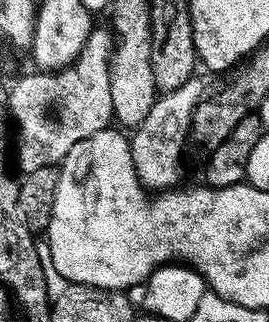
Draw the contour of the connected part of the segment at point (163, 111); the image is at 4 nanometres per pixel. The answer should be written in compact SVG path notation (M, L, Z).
M201 77L187 80L180 88L167 90L155 97L148 116L129 135L130 151L138 178L150 192L161 192L179 185L178 177L182 174L182 153L190 138L190 125L194 110L202 103Z

